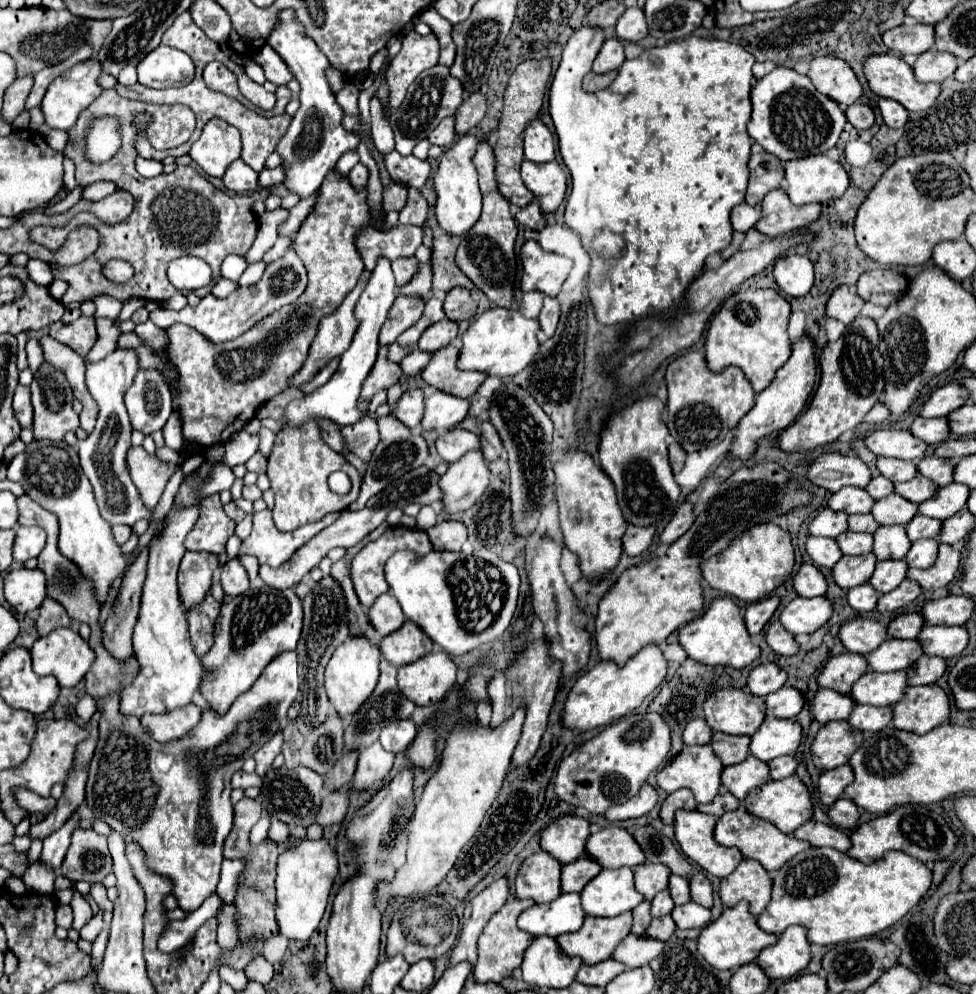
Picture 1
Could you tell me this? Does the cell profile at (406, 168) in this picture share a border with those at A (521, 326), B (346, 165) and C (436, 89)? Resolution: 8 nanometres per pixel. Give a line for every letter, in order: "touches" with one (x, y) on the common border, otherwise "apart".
A: apart
B: apart
C: touches (402, 153)

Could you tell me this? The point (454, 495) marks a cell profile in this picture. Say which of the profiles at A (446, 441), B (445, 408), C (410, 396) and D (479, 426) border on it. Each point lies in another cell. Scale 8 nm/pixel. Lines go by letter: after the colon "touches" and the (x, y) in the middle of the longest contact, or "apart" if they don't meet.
A: touches (464, 453)
B: apart
C: apart
D: touches (482, 452)

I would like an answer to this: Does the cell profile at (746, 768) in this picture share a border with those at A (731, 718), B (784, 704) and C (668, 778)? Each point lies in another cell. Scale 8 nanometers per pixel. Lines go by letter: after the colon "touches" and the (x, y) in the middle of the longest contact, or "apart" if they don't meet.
A: apart
B: apart
C: touches (720, 777)

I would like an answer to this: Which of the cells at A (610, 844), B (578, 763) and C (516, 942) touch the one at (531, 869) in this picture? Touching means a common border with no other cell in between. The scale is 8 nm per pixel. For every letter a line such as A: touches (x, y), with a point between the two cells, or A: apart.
A: apart
B: apart
C: touches (526, 898)

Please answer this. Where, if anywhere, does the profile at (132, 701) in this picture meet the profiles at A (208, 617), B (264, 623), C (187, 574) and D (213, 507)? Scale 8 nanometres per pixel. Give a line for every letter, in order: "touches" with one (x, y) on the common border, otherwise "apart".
A: touches (190, 638)
B: touches (203, 674)
C: touches (177, 584)
D: touches (194, 525)

